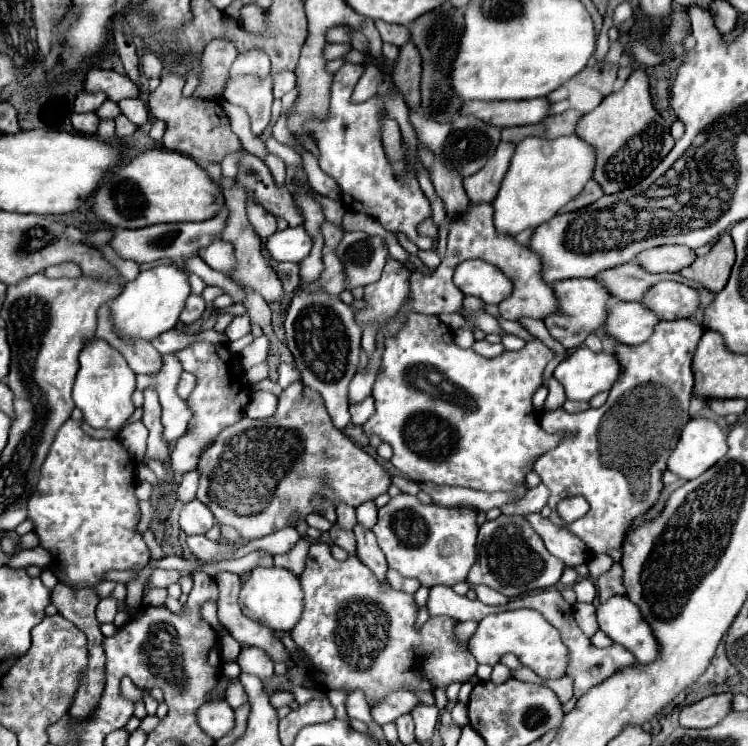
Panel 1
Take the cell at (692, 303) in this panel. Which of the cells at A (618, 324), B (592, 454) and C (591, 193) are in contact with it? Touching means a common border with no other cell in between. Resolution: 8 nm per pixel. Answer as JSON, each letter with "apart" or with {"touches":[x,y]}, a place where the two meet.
{"A":{"touches":[651,310]},"B":{"touches":[675,319]},"C":"apart"}

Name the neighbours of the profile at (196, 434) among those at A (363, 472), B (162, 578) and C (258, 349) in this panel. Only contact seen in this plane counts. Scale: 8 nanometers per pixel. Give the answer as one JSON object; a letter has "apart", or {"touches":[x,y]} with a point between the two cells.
{"A":{"touches":[216,438]},"B":"apart","C":{"touches":[240,363]}}

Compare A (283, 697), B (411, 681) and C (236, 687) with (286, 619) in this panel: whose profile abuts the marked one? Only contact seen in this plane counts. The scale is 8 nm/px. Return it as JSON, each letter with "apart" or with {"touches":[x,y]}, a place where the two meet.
{"A":"apart","B":{"touches":[303,604]},"C":"apart"}

